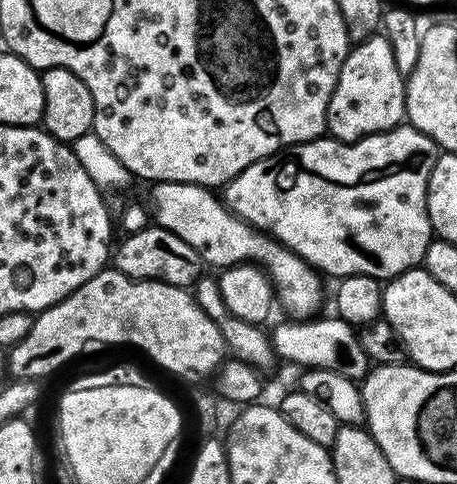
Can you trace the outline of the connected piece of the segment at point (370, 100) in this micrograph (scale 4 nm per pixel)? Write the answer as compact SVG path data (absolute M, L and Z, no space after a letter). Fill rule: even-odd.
M375 34L355 43L346 55L336 88L326 110L326 132L335 140L353 142L373 132L397 127L406 115L406 81L396 66L385 35Z

